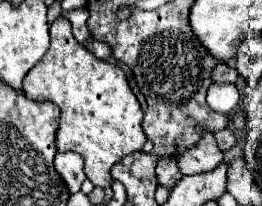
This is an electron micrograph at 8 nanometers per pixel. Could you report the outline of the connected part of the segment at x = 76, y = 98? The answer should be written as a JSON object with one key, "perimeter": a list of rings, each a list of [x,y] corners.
{"perimeter":[[[59,16],[49,32],[51,46],[23,78],[23,92],[29,98],[47,98],[61,108],[61,120],[55,134],[57,150],[81,154],[87,180],[91,180],[93,186],[109,188],[113,182],[109,174],[111,166],[127,154],[139,152],[147,140],[141,130],[143,112],[139,100],[119,66],[95,58],[87,48],[77,44],[67,18]]]}

